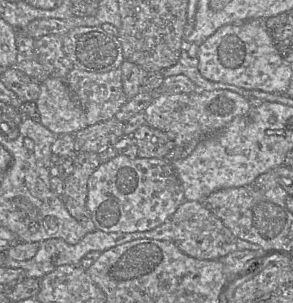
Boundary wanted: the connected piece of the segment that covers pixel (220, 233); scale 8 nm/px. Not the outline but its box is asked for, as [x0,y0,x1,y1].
[171,200,237,260]

